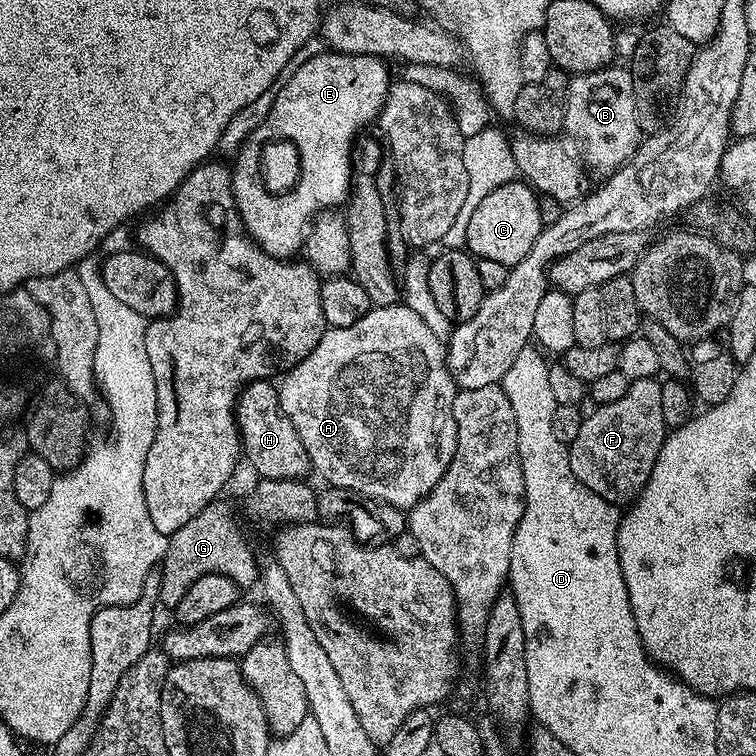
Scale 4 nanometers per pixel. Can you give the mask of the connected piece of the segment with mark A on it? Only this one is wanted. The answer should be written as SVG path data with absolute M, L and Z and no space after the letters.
M404 302L380 307L373 306L365 316L358 318L358 322L354 322L354 326L325 327L318 346L314 346L314 350L310 350L310 354L305 360L287 369L283 373L284 381L279 381L278 384L280 405L286 418L290 418L290 422L294 422L294 430L298 430L298 438L302 438L302 446L306 446L306 454L312 463L312 472L315 475L320 475L325 480L323 482L325 485L333 488L349 488L359 496L369 496L371 500L380 504L389 504L405 510L412 509L423 496L430 494L430 490L434 490L434 486L438 486L442 474L446 474L456 449L454 398L458 387L448 369L447 356L445 341L436 338L433 331L430 330L430 326Z

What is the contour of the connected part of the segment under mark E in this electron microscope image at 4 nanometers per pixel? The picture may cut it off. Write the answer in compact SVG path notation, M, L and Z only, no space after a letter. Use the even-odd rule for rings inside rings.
M325 50L319 56L302 62L297 68L291 69L292 77L279 85L280 93L278 88L264 124L258 126L258 130L254 130L254 134L246 137L244 143L236 149L236 161L231 161L230 164L236 207L240 210L244 228L252 241L266 254L279 260L295 257L304 247L306 229L313 217L325 210L339 209L349 199L354 177L354 145L357 137L367 129L364 128L367 124L377 123L380 111L384 108L390 87L387 66L389 67L378 56L355 56L331 50ZM277 138L289 140L302 153L300 180L288 193L271 193L263 184L263 174L260 171L261 145Z

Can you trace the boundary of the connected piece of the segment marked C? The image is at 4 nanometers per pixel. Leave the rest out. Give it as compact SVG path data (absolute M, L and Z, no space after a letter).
M517 178L511 180L508 184L491 188L483 194L481 201L476 205L473 216L470 217L470 226L466 226L466 248L467 251L479 259L490 258L494 262L502 262L513 266L521 262L522 258L526 258L541 227L540 196L531 184Z

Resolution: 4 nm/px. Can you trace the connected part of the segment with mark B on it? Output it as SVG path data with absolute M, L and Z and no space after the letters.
M616 67L581 72L573 75L568 82L564 132L580 143L580 148L584 151L583 163L591 171L593 168L600 178L609 177L627 164L642 139L640 120L636 117L638 97L634 90L632 73L627 67Z

